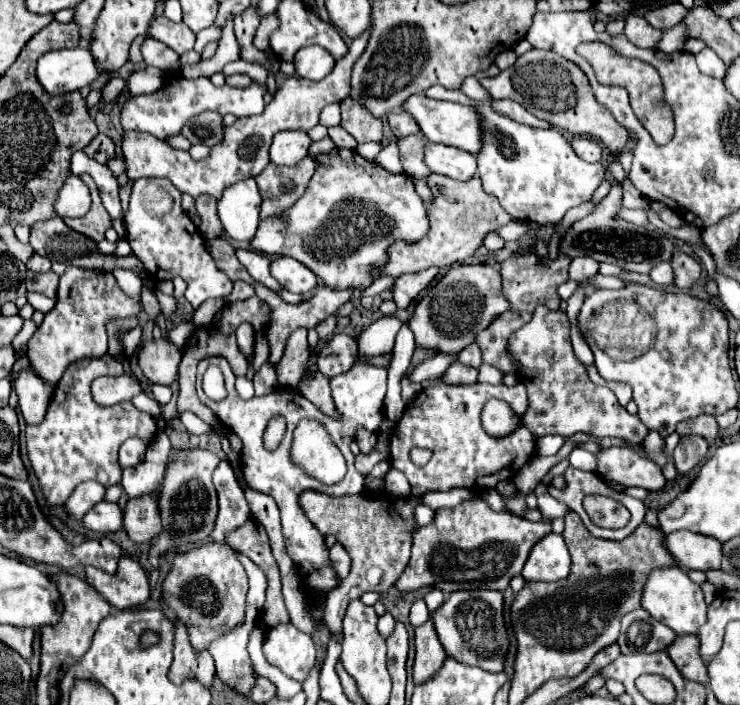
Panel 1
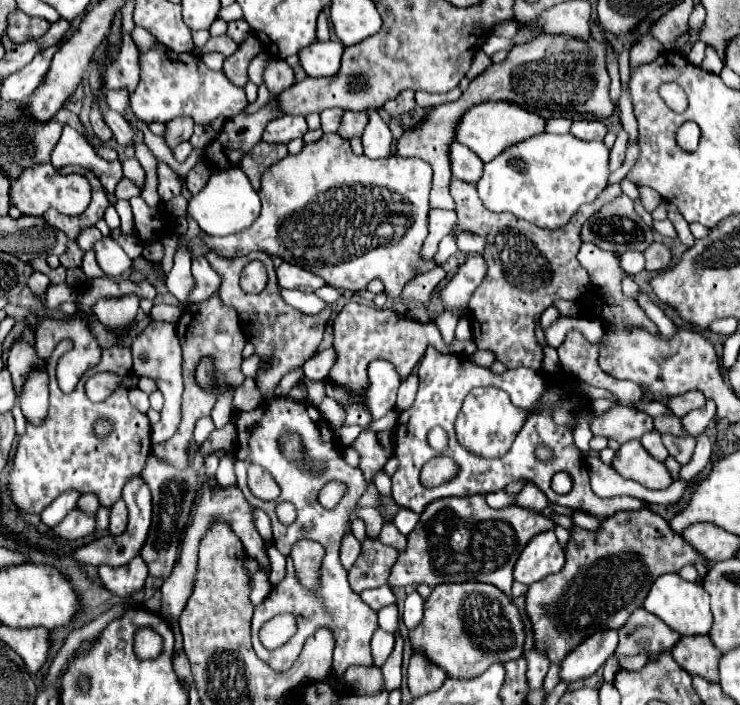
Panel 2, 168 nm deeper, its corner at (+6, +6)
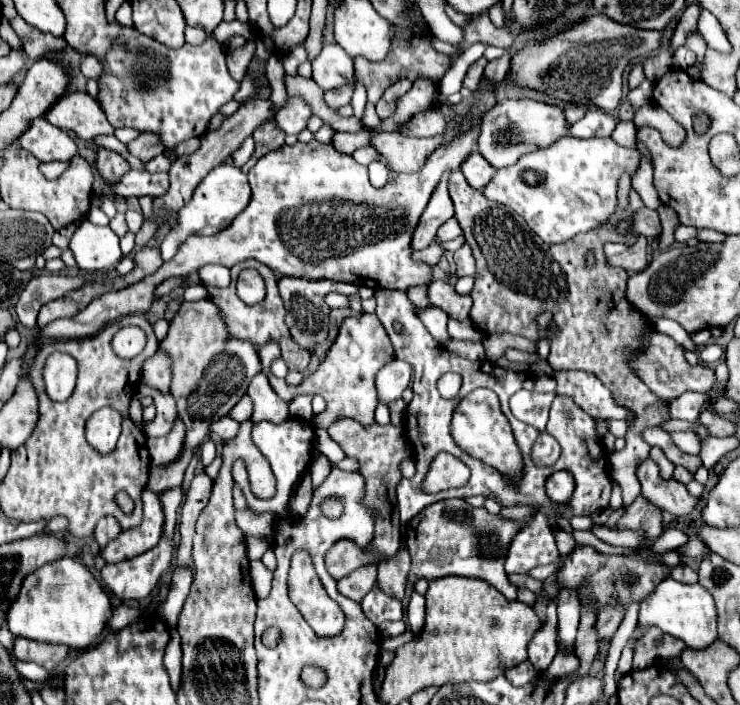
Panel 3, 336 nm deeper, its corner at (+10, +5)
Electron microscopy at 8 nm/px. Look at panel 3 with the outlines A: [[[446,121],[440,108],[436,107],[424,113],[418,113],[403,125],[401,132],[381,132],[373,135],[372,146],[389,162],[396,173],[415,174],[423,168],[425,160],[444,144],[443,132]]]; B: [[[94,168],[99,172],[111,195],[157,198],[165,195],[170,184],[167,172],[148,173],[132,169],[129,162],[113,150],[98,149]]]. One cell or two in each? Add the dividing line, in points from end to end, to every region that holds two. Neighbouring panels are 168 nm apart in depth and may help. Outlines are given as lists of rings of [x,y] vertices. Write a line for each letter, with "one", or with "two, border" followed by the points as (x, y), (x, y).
A: two, border (400, 133), (419, 137), (441, 134)
B: two, border (131, 167), (121, 180), (109, 189)

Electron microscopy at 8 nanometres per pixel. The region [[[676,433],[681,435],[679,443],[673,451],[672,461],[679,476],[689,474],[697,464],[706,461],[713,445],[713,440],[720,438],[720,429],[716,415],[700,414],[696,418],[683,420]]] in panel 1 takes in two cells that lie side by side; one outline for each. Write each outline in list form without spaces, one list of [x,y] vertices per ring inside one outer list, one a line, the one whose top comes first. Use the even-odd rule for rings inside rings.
[[[700,414],[696,418],[683,420],[677,427],[676,433],[683,436],[698,435],[707,440],[709,445],[713,445],[713,440],[720,438],[720,429],[716,422],[716,415]]]
[[[698,435],[683,436],[673,451],[672,461],[679,476],[689,474],[697,464],[706,461],[710,448],[707,440]]]

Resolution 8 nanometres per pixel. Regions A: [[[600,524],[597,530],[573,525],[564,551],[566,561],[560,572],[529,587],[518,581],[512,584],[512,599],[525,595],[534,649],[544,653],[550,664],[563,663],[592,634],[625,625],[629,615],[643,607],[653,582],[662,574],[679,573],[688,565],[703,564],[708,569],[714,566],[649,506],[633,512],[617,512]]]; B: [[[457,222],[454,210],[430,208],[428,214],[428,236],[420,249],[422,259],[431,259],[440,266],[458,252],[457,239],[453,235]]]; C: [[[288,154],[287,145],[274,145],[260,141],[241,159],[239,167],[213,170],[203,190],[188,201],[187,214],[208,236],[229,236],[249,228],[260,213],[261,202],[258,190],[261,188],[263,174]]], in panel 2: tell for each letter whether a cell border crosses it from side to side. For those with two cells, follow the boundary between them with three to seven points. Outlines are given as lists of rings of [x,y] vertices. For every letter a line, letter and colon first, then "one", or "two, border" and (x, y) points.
A: one
B: two, border (452, 234), (448, 233), (438, 242), (436, 245), (437, 250), (431, 258)
C: two, border (239, 166), (250, 184), (257, 191)

